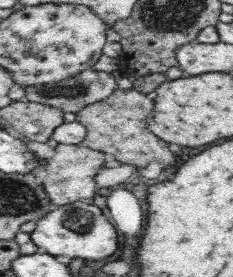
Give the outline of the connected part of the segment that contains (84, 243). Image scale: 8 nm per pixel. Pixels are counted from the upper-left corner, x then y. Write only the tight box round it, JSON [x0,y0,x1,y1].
[30,200,118,261]

